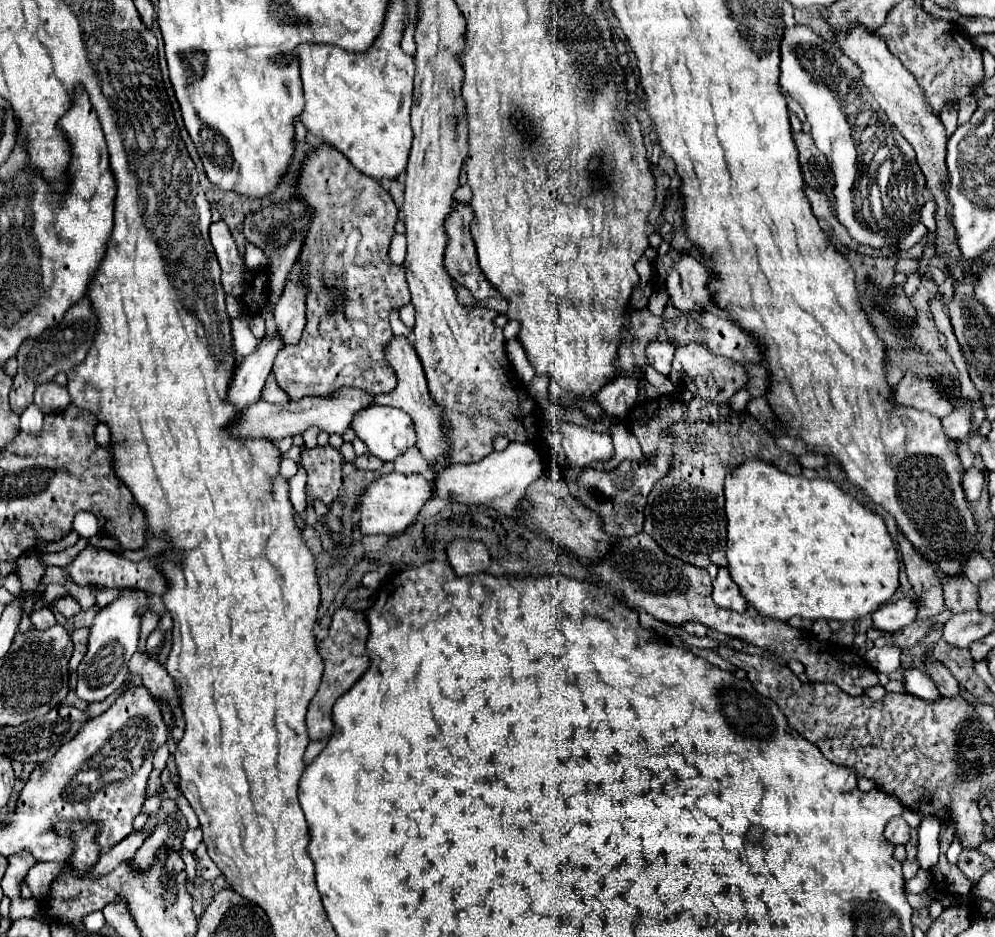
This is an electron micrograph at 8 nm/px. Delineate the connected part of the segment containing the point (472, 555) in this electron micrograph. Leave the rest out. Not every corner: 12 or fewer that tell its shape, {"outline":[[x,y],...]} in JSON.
{"outline":[[454,539],[448,561],[458,575],[488,571],[484,543]]}

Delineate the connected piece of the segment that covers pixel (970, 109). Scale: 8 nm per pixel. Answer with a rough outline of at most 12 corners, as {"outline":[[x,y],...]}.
{"outline":[[974,97],[960,101],[960,123],[968,123],[974,109]]}

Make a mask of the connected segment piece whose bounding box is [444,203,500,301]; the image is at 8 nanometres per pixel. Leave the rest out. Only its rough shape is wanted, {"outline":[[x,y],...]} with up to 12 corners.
{"outline":[[454,203],[444,223],[444,267],[478,301],[500,297],[486,283],[470,235],[470,207]]}

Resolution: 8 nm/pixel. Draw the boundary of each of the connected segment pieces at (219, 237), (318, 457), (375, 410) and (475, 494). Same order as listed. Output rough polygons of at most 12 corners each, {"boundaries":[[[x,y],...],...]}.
{"boundaries":[[[224,221],[210,225],[226,295],[244,291],[244,257]],[[326,445],[302,451],[312,499],[330,505],[342,487],[342,455]],[[364,407],[350,427],[382,461],[416,443],[410,415]],[[528,443],[436,471],[432,495],[518,519],[542,475]]]}

